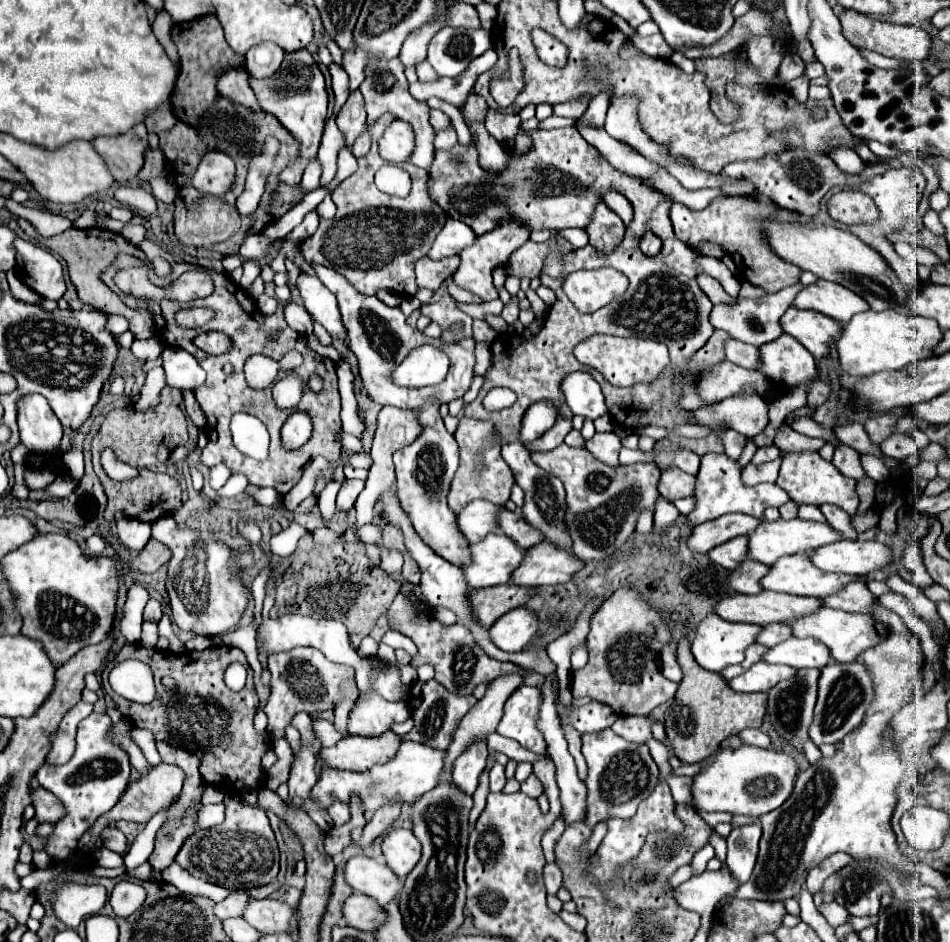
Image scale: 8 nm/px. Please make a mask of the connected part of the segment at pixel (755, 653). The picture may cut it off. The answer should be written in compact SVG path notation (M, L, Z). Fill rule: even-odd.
M751 644L751 648L747 648L747 652L745 652L745 660L741 662L741 666L743 666L745 670L751 668L755 662L759 662L759 660L763 658L765 652L767 652L765 646L761 646L761 644Z

